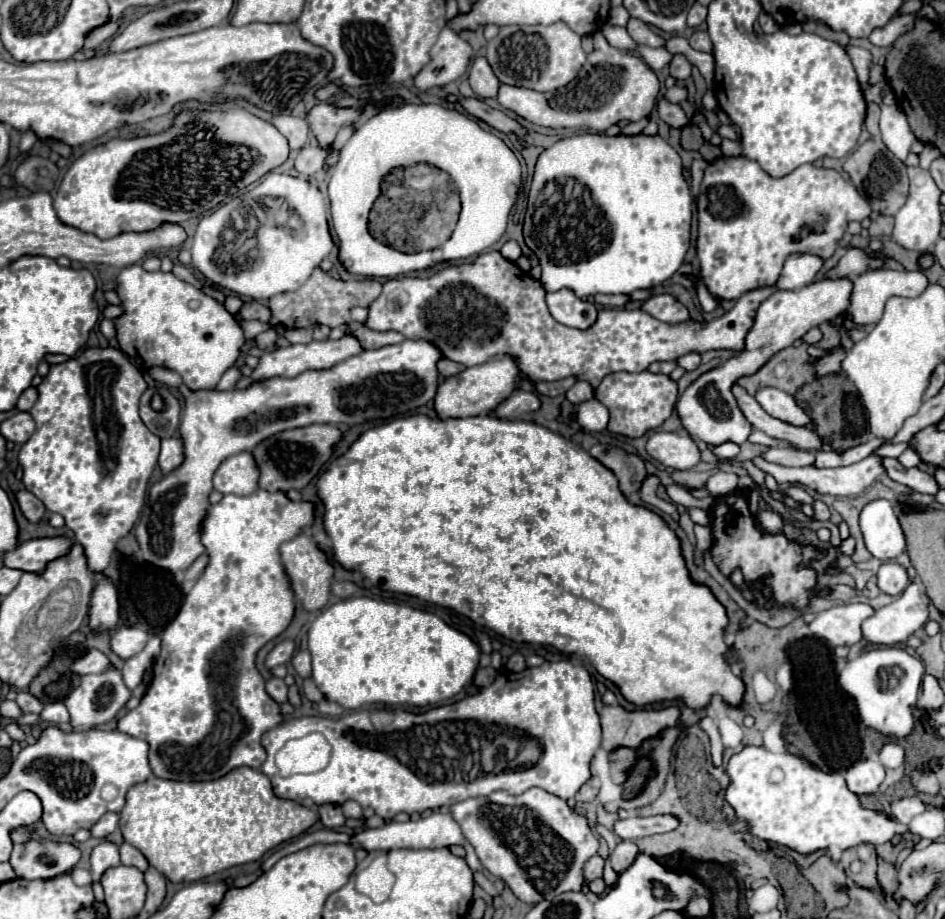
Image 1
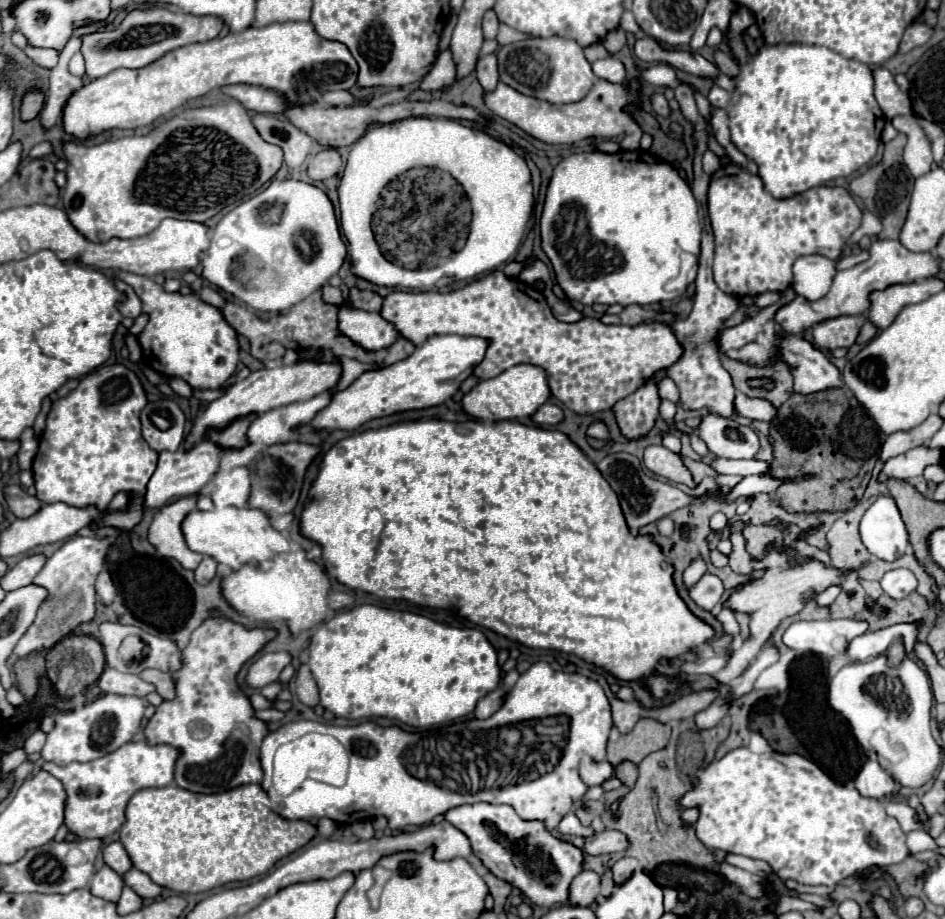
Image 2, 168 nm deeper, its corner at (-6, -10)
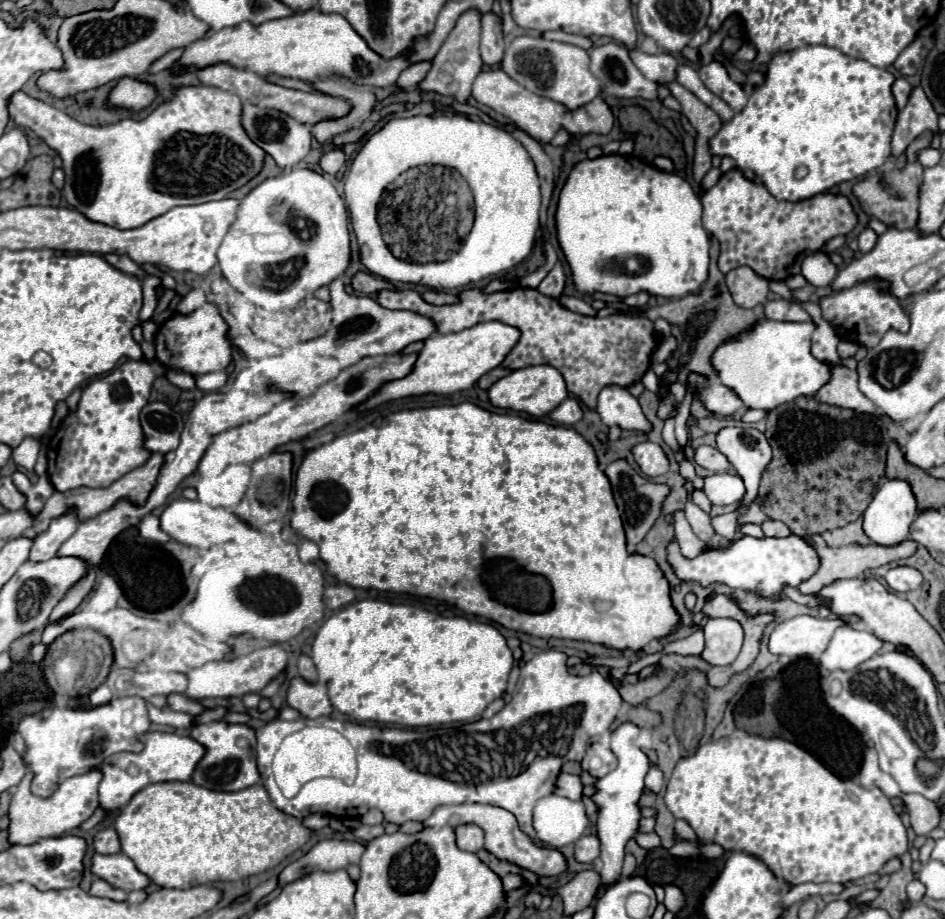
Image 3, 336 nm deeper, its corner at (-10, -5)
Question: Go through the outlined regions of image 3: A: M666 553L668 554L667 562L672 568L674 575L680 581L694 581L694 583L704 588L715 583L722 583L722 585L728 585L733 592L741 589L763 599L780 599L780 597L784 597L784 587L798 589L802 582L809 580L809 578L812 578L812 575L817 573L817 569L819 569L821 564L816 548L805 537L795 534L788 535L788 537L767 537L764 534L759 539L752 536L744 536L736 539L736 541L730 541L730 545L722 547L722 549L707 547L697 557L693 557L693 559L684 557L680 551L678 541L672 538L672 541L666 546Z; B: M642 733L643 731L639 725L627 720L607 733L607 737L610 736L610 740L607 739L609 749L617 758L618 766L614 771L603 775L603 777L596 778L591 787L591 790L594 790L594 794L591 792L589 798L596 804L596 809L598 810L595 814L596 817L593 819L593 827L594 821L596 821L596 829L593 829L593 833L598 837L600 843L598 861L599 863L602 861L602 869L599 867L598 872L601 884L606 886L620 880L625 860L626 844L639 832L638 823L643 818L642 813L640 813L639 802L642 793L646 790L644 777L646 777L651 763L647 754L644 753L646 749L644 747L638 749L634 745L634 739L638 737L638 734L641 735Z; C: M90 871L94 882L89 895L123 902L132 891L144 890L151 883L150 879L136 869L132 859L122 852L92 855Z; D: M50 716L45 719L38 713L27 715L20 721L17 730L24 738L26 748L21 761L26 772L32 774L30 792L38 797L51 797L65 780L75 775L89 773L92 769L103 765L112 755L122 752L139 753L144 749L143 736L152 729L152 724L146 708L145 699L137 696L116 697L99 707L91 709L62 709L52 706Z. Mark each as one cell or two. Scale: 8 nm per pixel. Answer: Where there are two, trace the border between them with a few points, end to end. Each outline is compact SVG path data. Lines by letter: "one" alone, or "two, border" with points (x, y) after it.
A: one
B: one
C: two, border (95, 879), (102, 878), (112, 886), (123, 890), (126, 894)
D: one

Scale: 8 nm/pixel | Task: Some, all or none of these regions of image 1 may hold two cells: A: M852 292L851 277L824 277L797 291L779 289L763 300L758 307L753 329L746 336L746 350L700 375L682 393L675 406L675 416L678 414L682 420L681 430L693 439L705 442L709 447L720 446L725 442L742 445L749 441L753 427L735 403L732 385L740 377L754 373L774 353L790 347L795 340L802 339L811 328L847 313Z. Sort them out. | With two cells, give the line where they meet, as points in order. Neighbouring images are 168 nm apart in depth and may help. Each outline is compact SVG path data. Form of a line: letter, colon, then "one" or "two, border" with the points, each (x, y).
A: one

